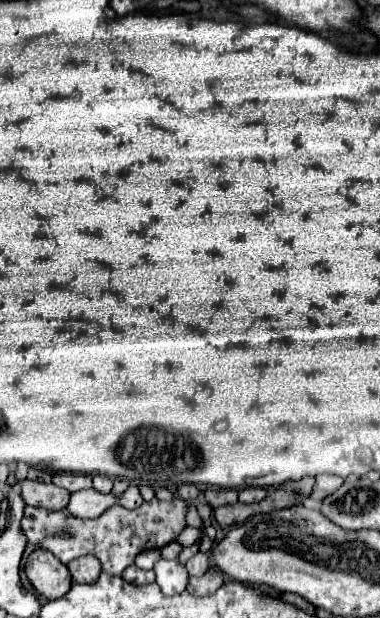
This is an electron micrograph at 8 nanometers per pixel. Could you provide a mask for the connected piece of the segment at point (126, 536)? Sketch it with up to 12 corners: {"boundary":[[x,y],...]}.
{"boundary":[[186,503],[114,505],[96,519],[26,507],[30,543],[62,563],[90,553],[120,575],[186,527]]}

